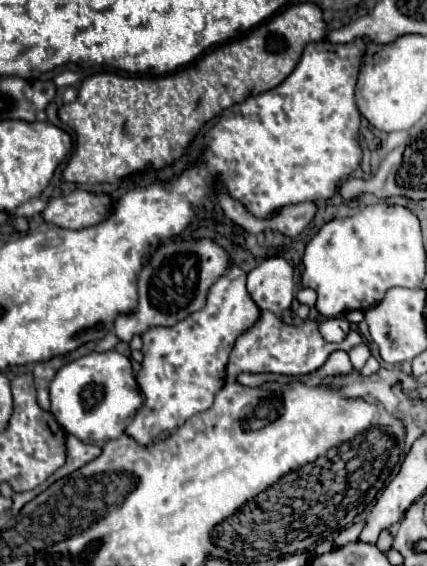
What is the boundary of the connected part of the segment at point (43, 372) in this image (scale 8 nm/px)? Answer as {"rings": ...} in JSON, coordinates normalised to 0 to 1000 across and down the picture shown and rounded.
{"rings":[[[126,631],[126,634],[94,638],[80,645],[80,673],[84,673],[84,687],[89,687],[89,712],[98,723],[117,723],[112,684],[141,645],[145,645],[145,631]]]}

